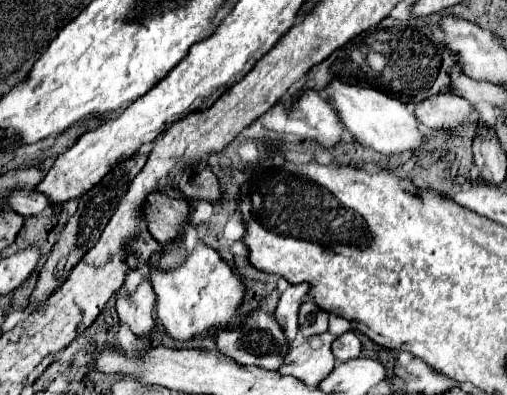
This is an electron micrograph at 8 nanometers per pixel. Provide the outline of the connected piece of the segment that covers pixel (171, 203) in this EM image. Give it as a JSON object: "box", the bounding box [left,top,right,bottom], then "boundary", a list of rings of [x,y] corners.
{"box":[141,191,189,245],"boundary":[[[165,191],[149,193],[141,211],[149,233],[163,245],[169,245],[189,219],[189,203]]]}

